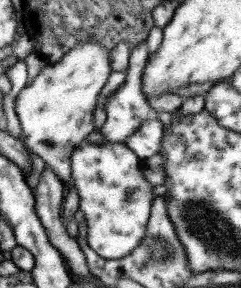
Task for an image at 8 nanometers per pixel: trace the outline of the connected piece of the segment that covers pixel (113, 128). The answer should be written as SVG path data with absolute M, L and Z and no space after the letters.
M144 41L131 50L129 71L124 84L118 90L115 90L111 96L101 98L99 102L107 112L106 122L99 128L99 131L101 131L108 142L124 144L127 138L130 138L134 131L138 130L150 118L151 107L141 91L142 71L148 59L148 46L146 41Z

